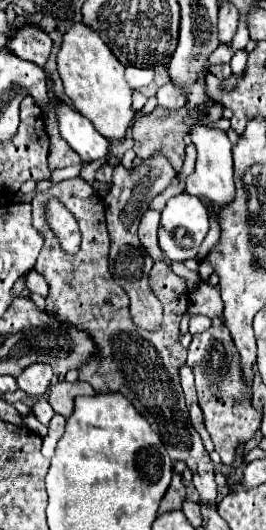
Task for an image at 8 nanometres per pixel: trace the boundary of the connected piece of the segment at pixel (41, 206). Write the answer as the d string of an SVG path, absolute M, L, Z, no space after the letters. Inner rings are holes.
M78 177L66 179L56 183L52 189L36 195L32 199L32 207L34 227L38 227L46 239L36 261L36 271L46 277L50 287L46 297L46 311L54 313L62 321L74 323L76 327L90 331L98 347L98 355L78 371L78 379L90 383L98 393L122 393L148 419L152 429L160 433L160 439L170 459L184 461L186 467L192 471L192 483L200 493L200 501L216 505L214 463L210 461L200 435L190 425L190 415L184 405L184 393L178 375L178 369L180 365L184 365L188 355L188 351L176 341L182 315L188 311L190 303L186 279L174 275L164 261L156 261L150 275L150 285L164 307L164 319L160 329L156 331L136 327L130 315L128 295L122 287L118 287L108 271L110 235L104 219L104 203L98 193ZM52 197L56 197L68 211L72 211L80 225L82 245L76 255L68 255L66 251L62 251L58 237L44 217L46 205Z

